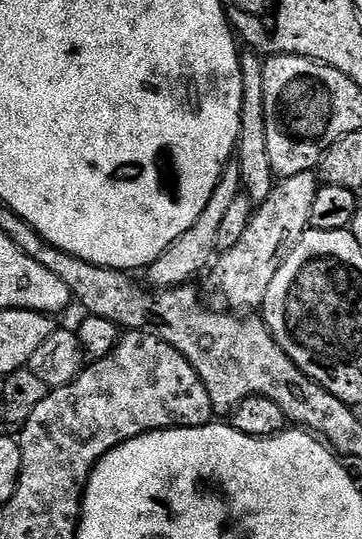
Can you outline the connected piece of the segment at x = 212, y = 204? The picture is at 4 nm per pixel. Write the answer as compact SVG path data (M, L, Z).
M232 162L224 168L205 210L201 210L201 218L197 218L197 222L193 222L193 226L189 226L189 230L185 230L185 234L181 234L181 238L173 238L173 242L169 242L169 246L165 250L165 254L161 254L161 258L157 258L153 263L147 265L145 275L147 275L148 281L146 280L146 283L152 289L176 288L182 284L191 284L194 276L201 275L200 277L202 277L212 267L219 252L217 230L221 226L221 217L225 215L228 206L240 196L242 187L241 170L238 163Z

